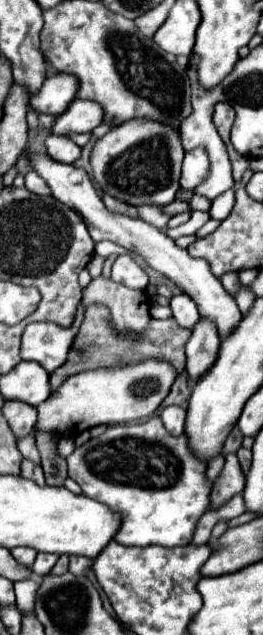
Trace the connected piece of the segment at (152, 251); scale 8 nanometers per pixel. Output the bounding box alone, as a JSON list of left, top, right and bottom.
[25,153,241,339]

